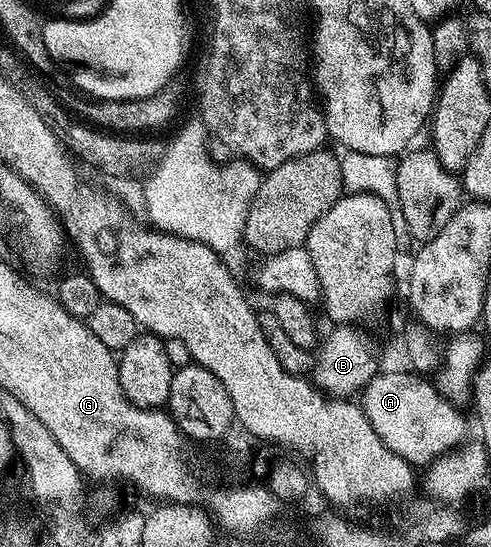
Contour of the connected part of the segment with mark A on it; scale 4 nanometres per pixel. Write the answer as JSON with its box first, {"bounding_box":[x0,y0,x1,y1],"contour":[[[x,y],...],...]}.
{"bounding_box":[360,371,467,466],"contour":[[[379,371],[362,389],[360,407],[388,450],[400,454],[412,466],[426,466],[467,439],[466,420],[455,405],[438,395],[437,387],[426,381],[429,379],[406,372]]]}

